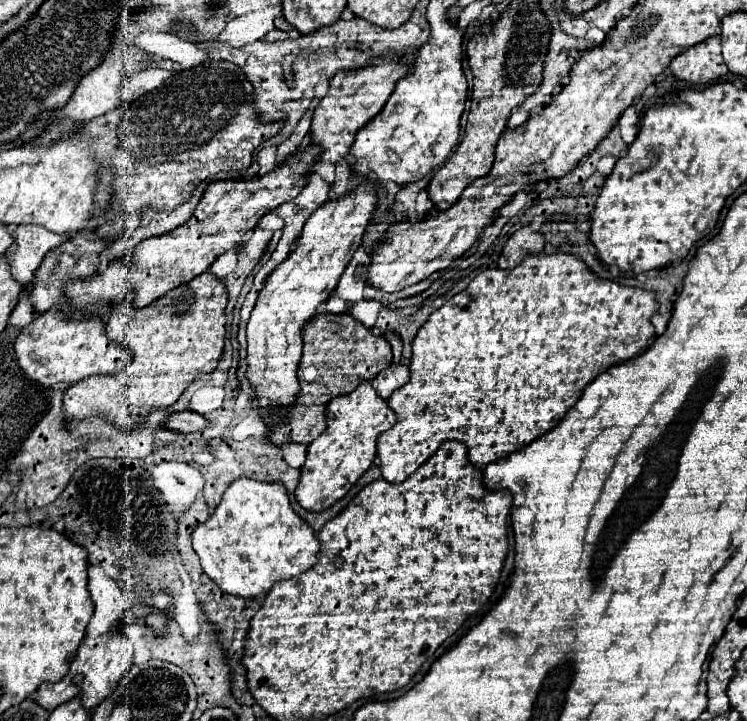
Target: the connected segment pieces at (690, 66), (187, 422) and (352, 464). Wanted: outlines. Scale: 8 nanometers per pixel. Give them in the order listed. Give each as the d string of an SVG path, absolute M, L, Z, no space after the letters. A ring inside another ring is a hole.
M711 36L707 42L695 44L689 50L681 52L671 62L671 72L679 80L687 80L693 84L707 84L719 80L729 70L721 56L721 38Z
M173 412L165 420L165 428L173 432L201 432L207 426L207 420L197 412Z
M369 382L359 384L347 396L331 400L327 406L327 430L307 446L307 462L301 468L301 480L295 490L295 498L301 508L321 512L341 500L349 488L371 468L377 452L377 438L393 424L393 410L375 394Z

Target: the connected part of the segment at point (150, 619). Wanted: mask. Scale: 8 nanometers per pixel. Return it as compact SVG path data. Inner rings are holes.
M153 610L153 612L149 612L149 614L143 618L143 622L145 622L149 628L153 628L153 632L159 634L159 636L165 632L163 628L165 628L165 622L167 622L167 620L165 620L167 616L163 616L163 614L165 614L163 610L161 610L161 612Z

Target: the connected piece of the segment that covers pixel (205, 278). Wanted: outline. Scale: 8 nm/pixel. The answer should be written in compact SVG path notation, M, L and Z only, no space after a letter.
M201 274L187 282L187 286L179 286L167 292L163 298L151 302L151 306L135 308L133 298L117 304L107 322L107 336L119 344L125 344L133 350L135 358L127 364L119 374L103 374L85 378L65 392L63 412L69 418L89 418L89 416L109 416L121 428L133 428L137 420L145 418L153 408L167 408L179 400L183 390L201 374L213 372L219 364L219 356L223 352L225 340L225 308L227 308L227 288L221 278L215 274Z

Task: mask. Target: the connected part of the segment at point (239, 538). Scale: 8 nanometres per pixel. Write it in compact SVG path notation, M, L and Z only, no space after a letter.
M237 478L223 494L215 512L193 530L193 550L201 558L201 568L209 574L213 582L227 594L241 598L251 598L261 592L269 592L271 586L279 580L293 578L295 574L305 572L317 562L319 540L309 524L305 524L291 508L287 492L283 486L269 482L251 482L249 478Z

